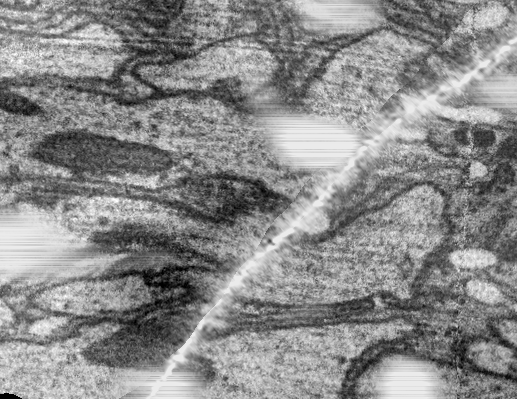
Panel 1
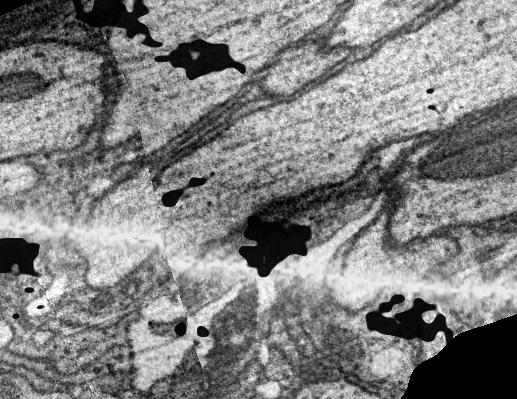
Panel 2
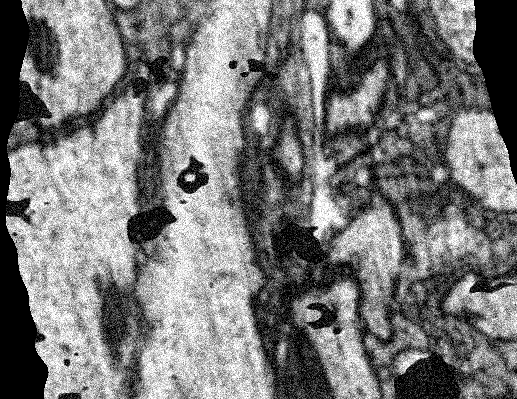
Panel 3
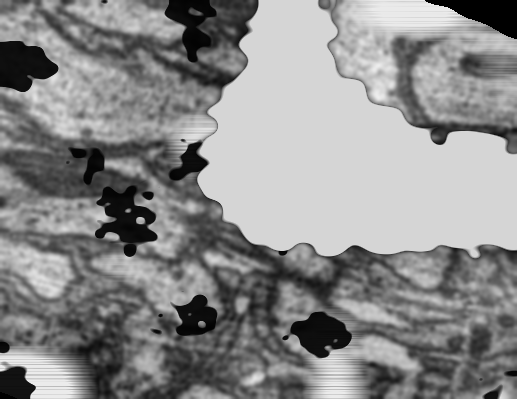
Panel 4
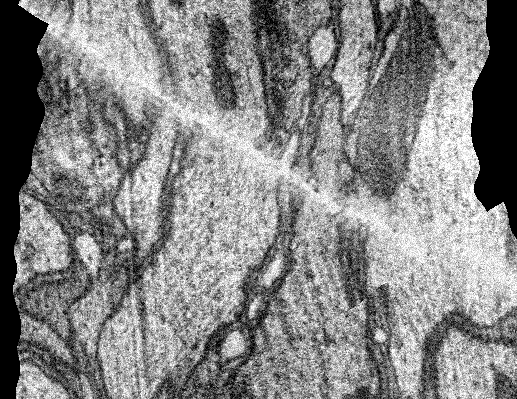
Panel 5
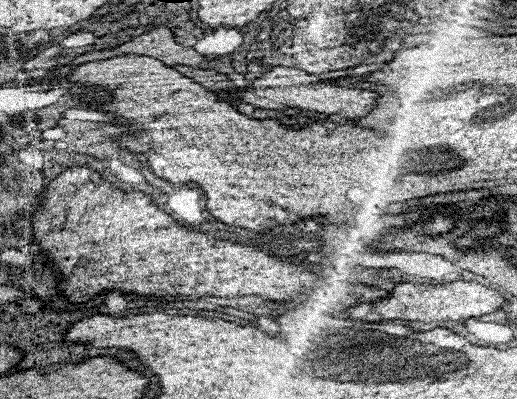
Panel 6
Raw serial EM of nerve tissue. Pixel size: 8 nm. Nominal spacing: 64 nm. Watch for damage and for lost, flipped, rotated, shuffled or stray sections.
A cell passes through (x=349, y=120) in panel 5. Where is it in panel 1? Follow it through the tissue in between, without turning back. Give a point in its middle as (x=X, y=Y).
(x=84, y=299)

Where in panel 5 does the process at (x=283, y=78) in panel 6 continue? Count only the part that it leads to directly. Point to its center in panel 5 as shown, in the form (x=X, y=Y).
(x=140, y=204)

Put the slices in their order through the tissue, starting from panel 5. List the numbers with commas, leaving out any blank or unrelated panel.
5, 6, 1, 4, 3, 2

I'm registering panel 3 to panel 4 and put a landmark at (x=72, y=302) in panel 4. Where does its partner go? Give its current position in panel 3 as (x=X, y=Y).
(x=432, y=337)

